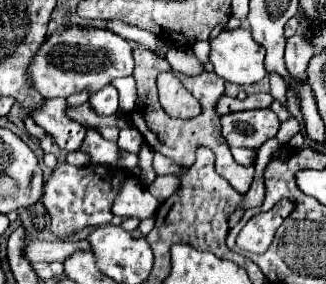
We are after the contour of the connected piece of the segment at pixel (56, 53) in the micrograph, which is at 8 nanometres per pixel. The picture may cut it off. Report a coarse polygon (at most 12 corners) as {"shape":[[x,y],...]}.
{"shape":[[69,27],[29,67],[43,97],[95,93],[133,73],[131,45]]}

